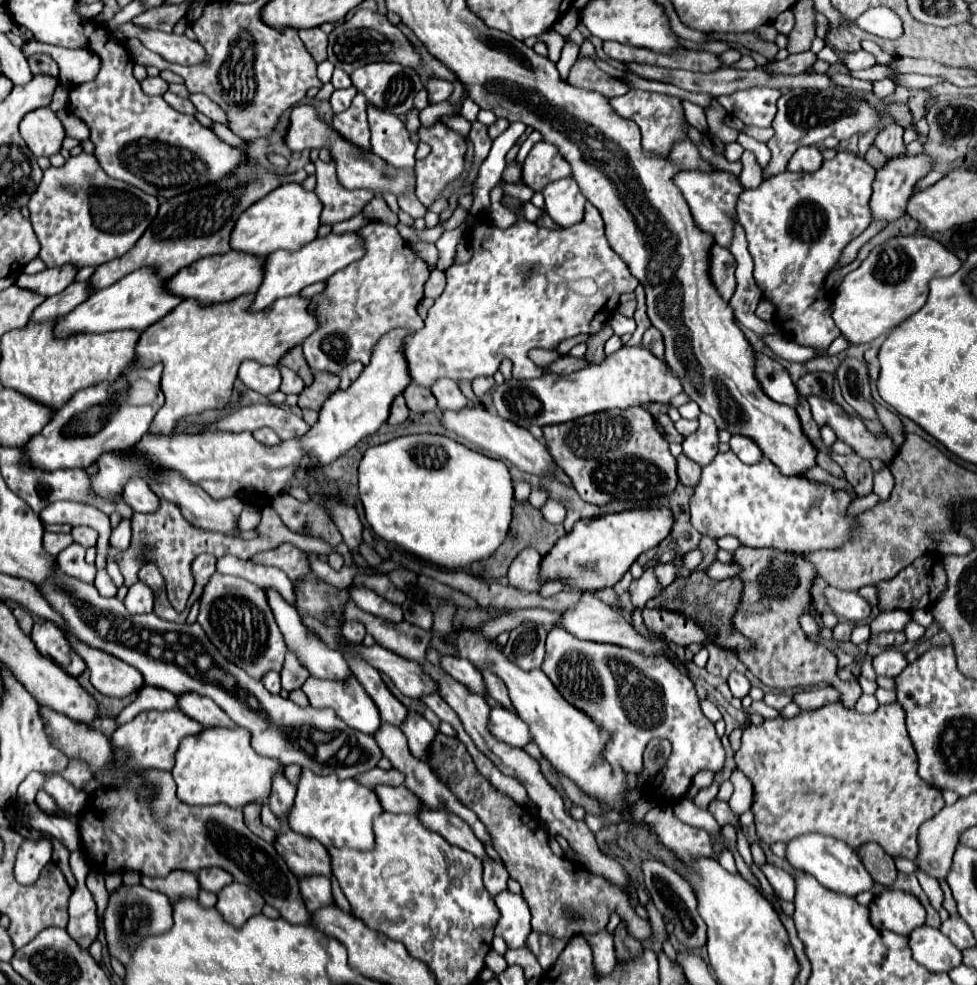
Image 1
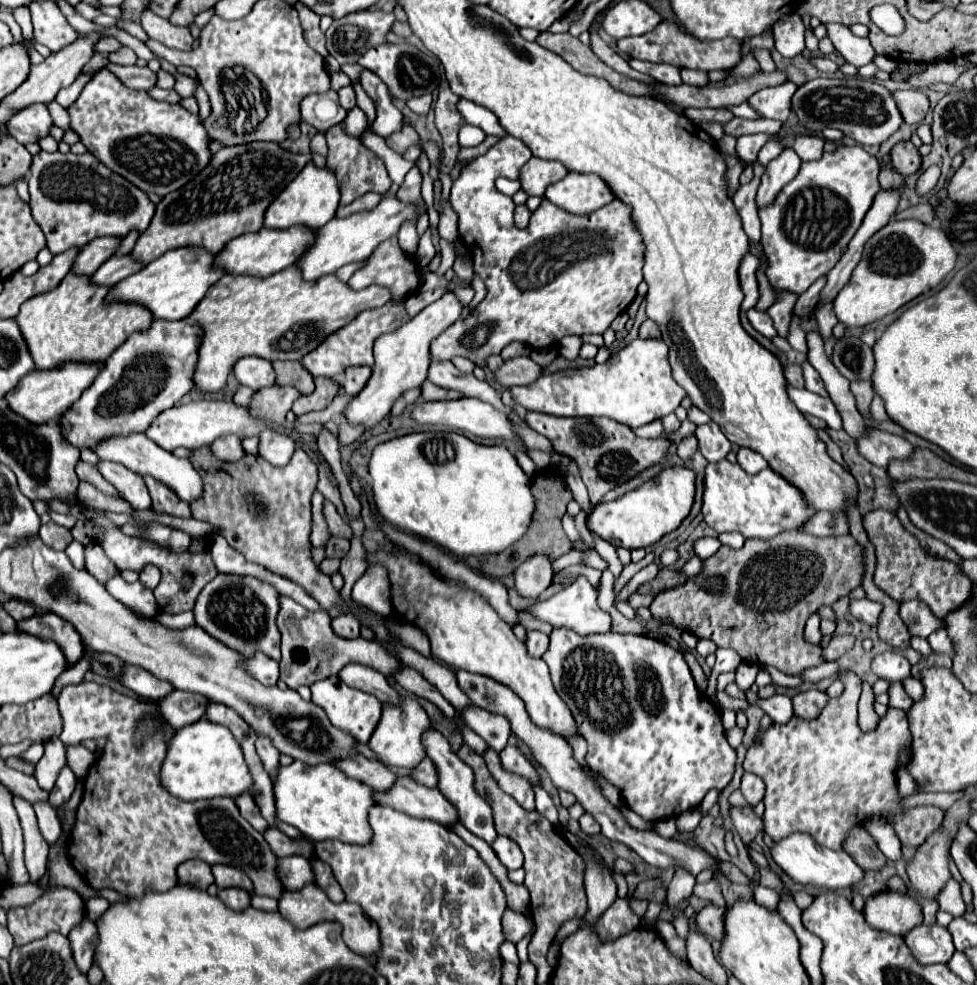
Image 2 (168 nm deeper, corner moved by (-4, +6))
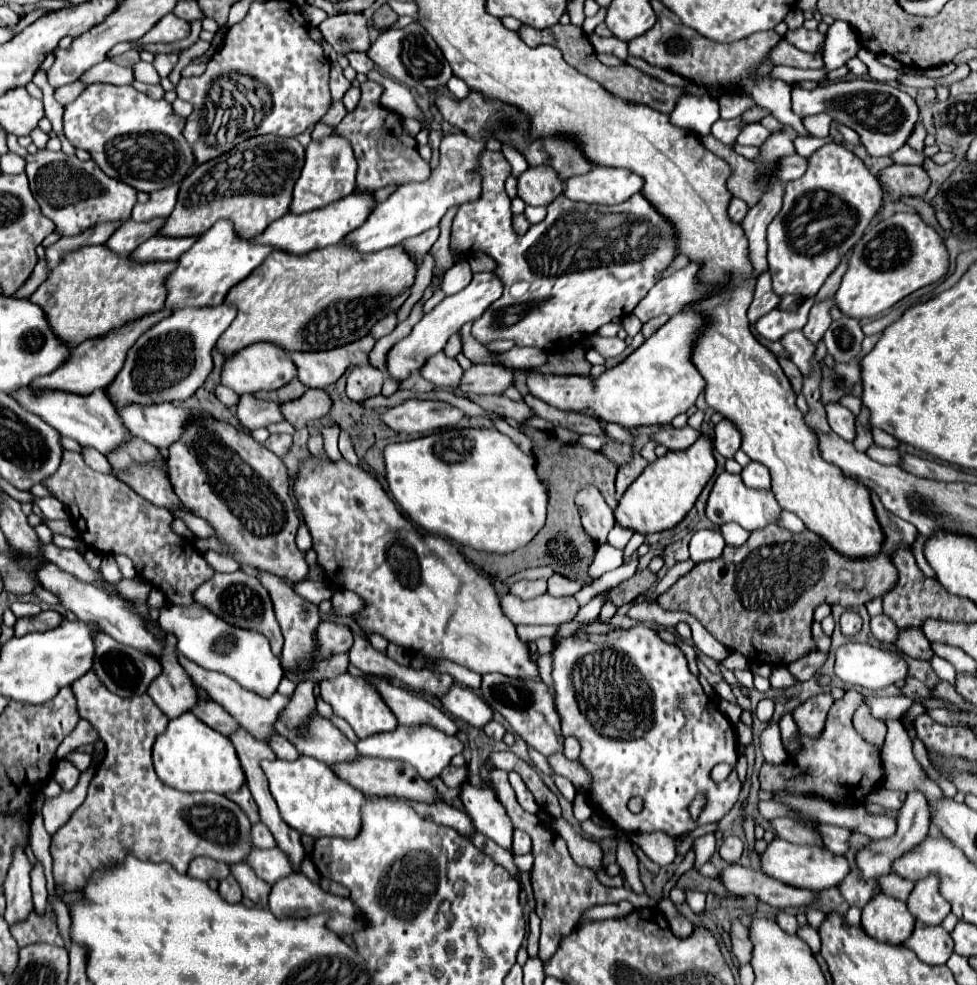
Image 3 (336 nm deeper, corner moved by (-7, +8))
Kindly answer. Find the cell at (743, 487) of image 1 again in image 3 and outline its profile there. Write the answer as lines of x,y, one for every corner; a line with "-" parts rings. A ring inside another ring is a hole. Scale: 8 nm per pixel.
725,471
717,477
717,481
709,493
705,513
715,525
723,525
723,523
733,521
733,523
739,523
747,531
755,531
755,529
763,529
765,525
773,523
779,517
781,509
779,509
779,503
775,501
775,495
771,491
759,493
757,489
747,489
739,475
731,475

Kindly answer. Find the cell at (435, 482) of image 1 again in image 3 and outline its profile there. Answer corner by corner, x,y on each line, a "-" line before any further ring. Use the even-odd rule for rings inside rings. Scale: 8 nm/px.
443,429
429,437
385,447
387,481
397,505
427,533
439,533
459,545
487,553
511,553
535,537
547,517
547,485
535,471
535,459
497,429

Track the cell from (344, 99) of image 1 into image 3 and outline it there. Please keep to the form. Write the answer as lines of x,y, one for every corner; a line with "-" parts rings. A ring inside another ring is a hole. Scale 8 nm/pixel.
351,87
351,89
345,93
345,97
343,97
343,105
347,107
347,111
353,111
353,109
357,107
359,99
361,99
361,91
359,91
357,87

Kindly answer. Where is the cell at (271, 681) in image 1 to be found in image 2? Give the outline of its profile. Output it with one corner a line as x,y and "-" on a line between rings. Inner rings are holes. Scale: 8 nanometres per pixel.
256,653
256,657
246,659
248,671
252,669
252,675
266,687
274,687
278,681
278,663
264,653

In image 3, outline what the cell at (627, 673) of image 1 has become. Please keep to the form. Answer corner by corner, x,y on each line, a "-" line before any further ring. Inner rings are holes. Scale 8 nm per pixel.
639,623
631,629
605,633
603,637
565,637
553,651
553,681
563,737
575,737
579,741
579,761
591,775
587,789
589,803
613,827
629,835
663,831
677,839
689,835
699,825
723,819
737,803
741,781
733,767
739,757
733,723
721,715
717,705
705,695
697,677
689,671
687,657
679,645
663,641
655,629
-
719,763
731,765
731,773
725,781
715,783
711,771
-
701,791
707,793
707,807
701,819
693,821
687,807
-
635,795
641,795
645,801
639,815
627,809
627,801

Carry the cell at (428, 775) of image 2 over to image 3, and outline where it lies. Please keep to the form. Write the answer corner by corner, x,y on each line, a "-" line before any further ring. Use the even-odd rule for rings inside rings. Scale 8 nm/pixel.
449,765
447,769
443,769
441,779
443,779
443,783
449,785
449,787
459,787
459,785
463,785
463,783
467,781
467,765
465,765
465,767
453,767
453,765

